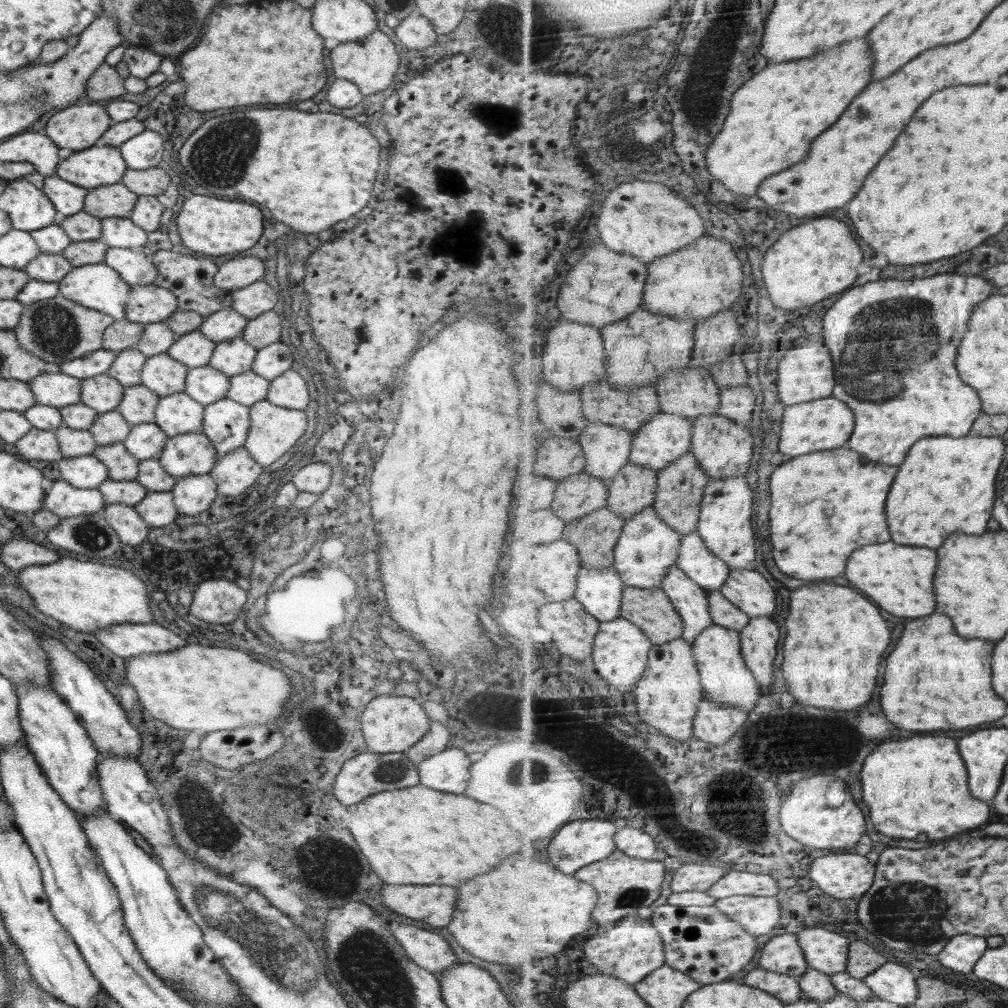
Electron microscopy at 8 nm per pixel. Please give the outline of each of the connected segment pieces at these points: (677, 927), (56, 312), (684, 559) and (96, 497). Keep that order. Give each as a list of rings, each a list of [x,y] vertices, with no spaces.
[[[669,902],[655,907],[651,920],[664,937],[667,965],[690,975],[705,985],[730,980],[742,972],[758,954],[758,938],[714,906],[680,906]]]
[[[58,294],[31,305],[24,305],[20,322],[13,332],[20,346],[30,354],[46,362],[61,365],[64,361],[70,362],[86,353],[102,349],[104,332],[114,321],[115,318],[109,314],[82,306]]]
[[[700,532],[685,535],[678,564],[695,579],[697,583],[700,583],[700,586],[703,586],[708,591],[722,590],[733,571],[729,562],[720,558],[718,554],[707,545],[707,542]]]
[[[53,481],[46,485],[42,509],[71,517],[101,513],[106,504],[97,488],[76,488],[66,481]]]

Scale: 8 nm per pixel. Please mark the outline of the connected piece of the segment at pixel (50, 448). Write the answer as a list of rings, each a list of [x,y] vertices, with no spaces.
[[[32,427],[14,444],[24,460],[46,460],[59,462],[63,458],[54,431],[40,430]]]

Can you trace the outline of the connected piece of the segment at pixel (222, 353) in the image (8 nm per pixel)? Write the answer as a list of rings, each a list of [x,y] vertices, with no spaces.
[[[241,336],[216,343],[209,365],[229,377],[251,370],[257,348],[246,343]]]

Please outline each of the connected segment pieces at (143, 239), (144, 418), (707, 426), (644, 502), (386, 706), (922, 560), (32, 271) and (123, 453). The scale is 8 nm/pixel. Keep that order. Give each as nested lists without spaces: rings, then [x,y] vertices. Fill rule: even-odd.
[[[110,217],[101,219],[100,241],[110,247],[142,249],[149,243],[150,234],[129,218]]]
[[[138,384],[123,390],[123,397],[116,410],[130,425],[155,422],[155,408],[160,396],[147,386]]]
[[[714,413],[699,416],[694,421],[693,450],[699,458],[706,474],[712,481],[716,479],[736,478],[746,476],[754,458],[754,436],[750,428],[744,423],[726,418],[724,415]]]
[[[630,461],[610,484],[609,507],[626,520],[657,501],[659,474]]]
[[[402,694],[376,696],[362,714],[362,732],[366,744],[372,752],[382,754],[407,752],[428,732],[430,725],[428,715],[421,707],[419,698],[413,699]]]
[[[888,542],[858,550],[852,556],[852,562],[848,564],[848,578],[866,594],[870,594],[870,598],[874,598],[888,612],[896,616],[920,618],[936,612],[934,576],[938,564],[940,564],[938,550],[900,546],[896,542]]]
[[[40,253],[23,271],[30,279],[59,283],[73,266],[62,254]]]
[[[123,443],[96,445],[93,455],[106,466],[112,480],[134,481],[139,471],[139,460],[126,450]]]

